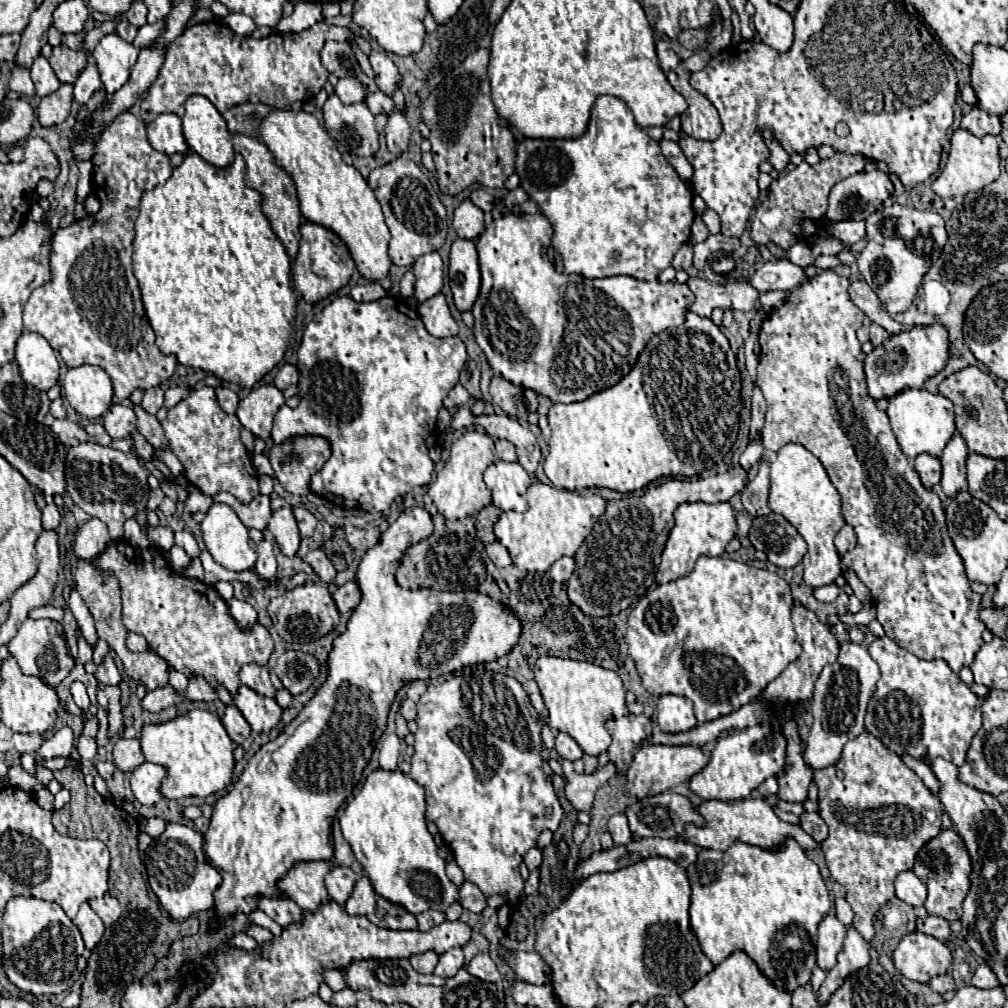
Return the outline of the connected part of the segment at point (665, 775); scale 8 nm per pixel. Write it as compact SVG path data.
M643 745L635 751L633 763L627 771L627 791L633 793L637 799L657 795L669 791L671 787L689 781L695 773L699 773L709 763L709 757L703 753L699 745Z

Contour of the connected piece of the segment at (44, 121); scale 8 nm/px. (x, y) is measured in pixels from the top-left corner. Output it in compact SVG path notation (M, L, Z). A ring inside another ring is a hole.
M61 85L55 93L45 95L39 101L37 117L43 127L53 127L63 123L69 117L73 101L73 85Z

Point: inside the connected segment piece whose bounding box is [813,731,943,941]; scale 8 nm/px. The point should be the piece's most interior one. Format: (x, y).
(879, 814)

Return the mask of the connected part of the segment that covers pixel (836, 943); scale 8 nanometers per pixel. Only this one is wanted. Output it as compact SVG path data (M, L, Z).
M825 915L821 919L815 951L817 951L817 965L823 971L831 971L835 967L837 953L843 949L845 933L847 933L845 925L835 915Z

